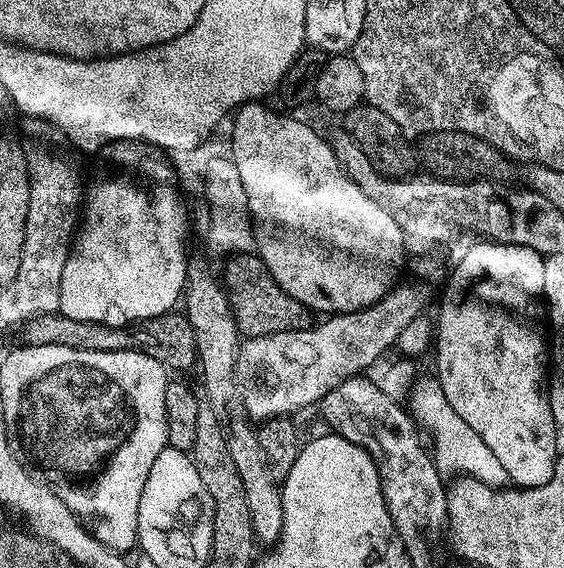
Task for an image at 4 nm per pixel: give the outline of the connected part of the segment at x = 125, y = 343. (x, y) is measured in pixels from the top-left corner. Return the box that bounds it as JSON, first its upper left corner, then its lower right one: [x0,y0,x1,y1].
[26,311,197,371]

